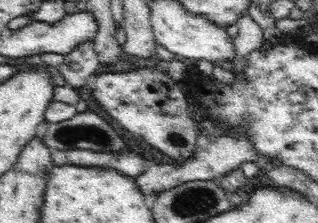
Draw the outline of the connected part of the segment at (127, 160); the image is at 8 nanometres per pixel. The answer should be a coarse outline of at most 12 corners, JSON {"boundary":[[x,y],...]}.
{"boundary":[[51,151],[54,165],[114,168],[134,178],[148,170],[134,151]]}

